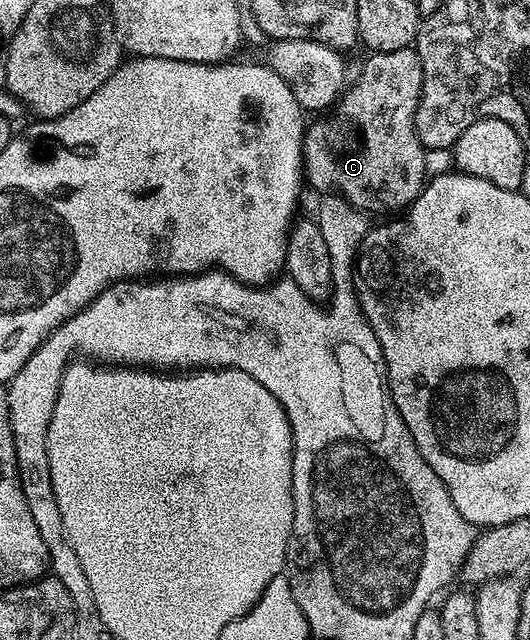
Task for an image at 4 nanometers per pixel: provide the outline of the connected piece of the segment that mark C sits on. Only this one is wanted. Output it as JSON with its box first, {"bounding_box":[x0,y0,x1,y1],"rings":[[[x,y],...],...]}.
{"bounding_box":[302,46,428,213],"rings":[[[413,46],[405,47],[404,49],[396,49],[395,51],[376,51],[370,54],[367,54],[366,64],[362,67],[362,72],[358,75],[358,80],[351,82],[349,86],[347,86],[344,94],[339,98],[336,106],[333,108],[332,113],[334,115],[327,114],[325,117],[327,119],[322,119],[319,121],[319,123],[310,123],[309,126],[307,126],[306,134],[304,136],[304,140],[302,143],[302,155],[304,158],[304,175],[305,178],[308,180],[309,186],[310,183],[312,186],[315,187],[318,191],[334,191],[330,193],[337,193],[341,198],[346,199],[350,202],[350,204],[356,208],[358,208],[359,211],[363,213],[371,213],[370,211],[398,211],[401,212],[403,209],[409,208],[410,204],[414,202],[415,199],[417,199],[420,192],[422,192],[423,187],[426,186],[428,182],[428,176],[426,173],[426,153],[427,148],[423,147],[421,137],[418,135],[417,128],[414,127],[414,118],[416,117],[416,113],[418,112],[418,103],[422,99],[422,82],[424,81],[424,73],[422,72],[422,57],[421,54]]]}

